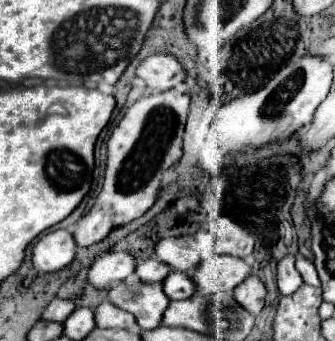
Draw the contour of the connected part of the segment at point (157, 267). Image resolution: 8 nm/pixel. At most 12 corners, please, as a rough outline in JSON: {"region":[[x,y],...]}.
{"region":[[159,259],[137,265],[137,277],[147,283],[161,283],[169,267]]}

